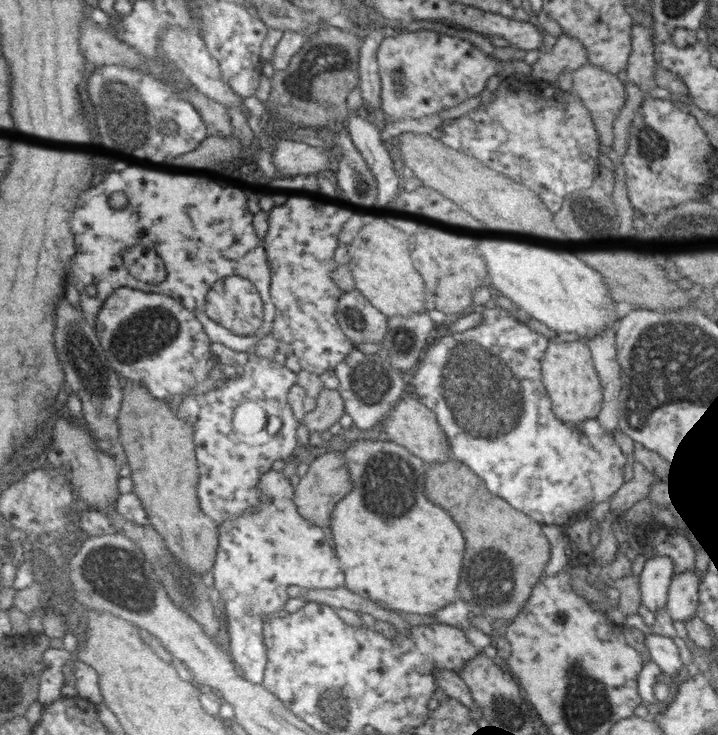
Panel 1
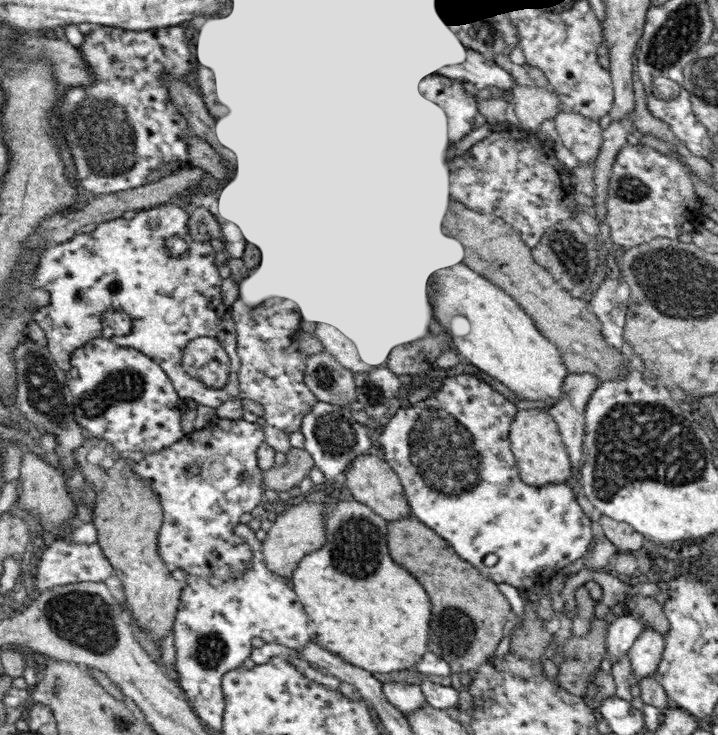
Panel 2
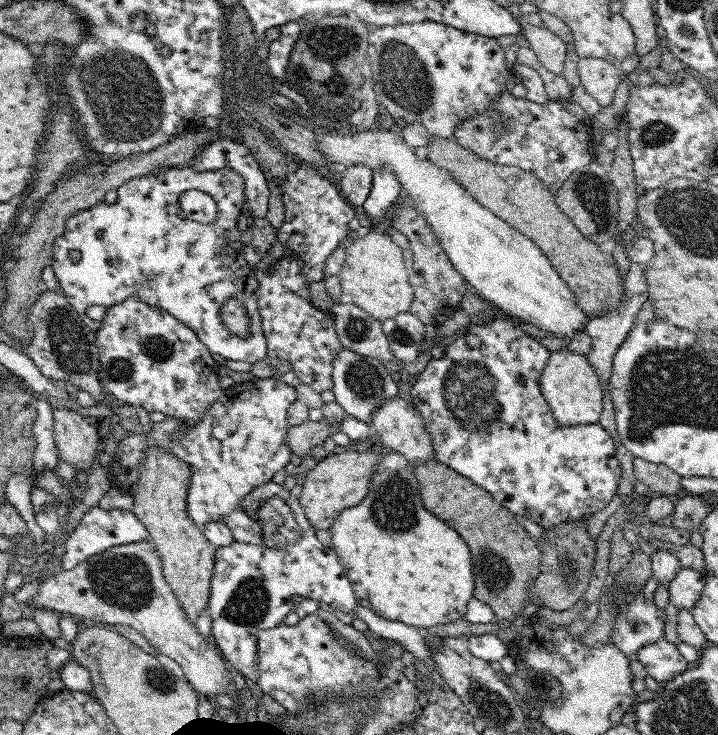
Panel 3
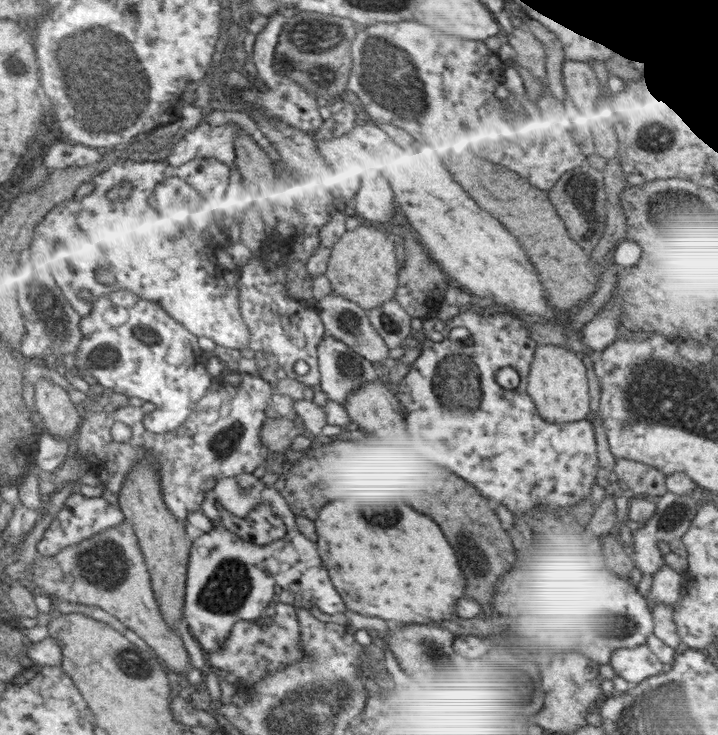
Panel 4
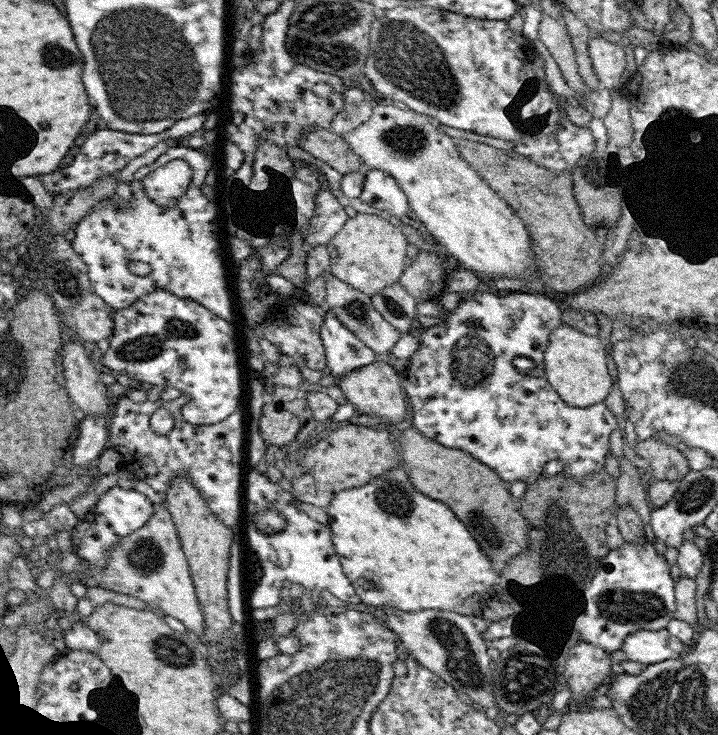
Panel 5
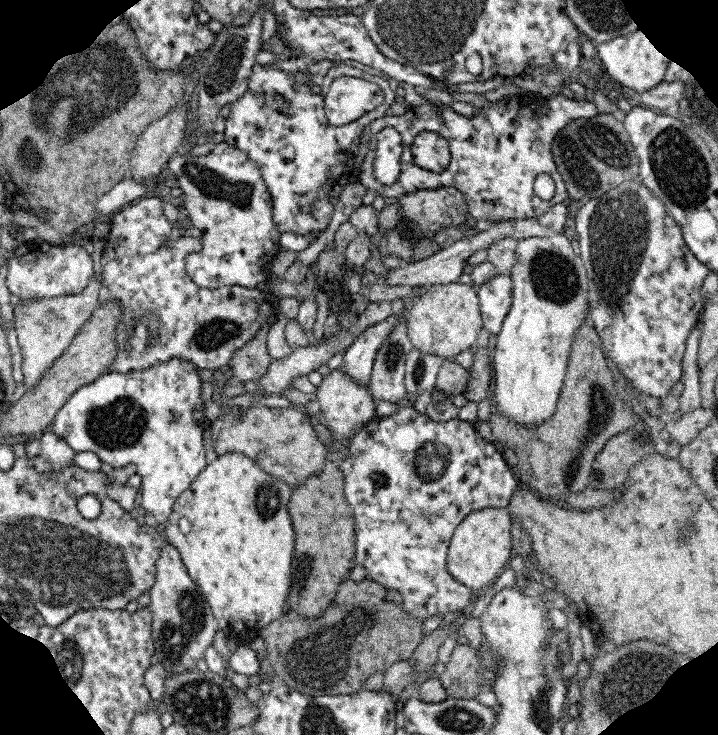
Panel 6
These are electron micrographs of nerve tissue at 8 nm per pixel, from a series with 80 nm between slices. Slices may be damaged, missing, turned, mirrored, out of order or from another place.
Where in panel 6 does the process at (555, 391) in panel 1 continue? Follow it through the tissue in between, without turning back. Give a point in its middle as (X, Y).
(480, 546)

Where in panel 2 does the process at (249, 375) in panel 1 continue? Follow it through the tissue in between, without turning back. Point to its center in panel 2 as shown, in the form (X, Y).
(198, 481)

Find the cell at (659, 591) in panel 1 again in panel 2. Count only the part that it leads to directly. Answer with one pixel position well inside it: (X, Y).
(621, 633)

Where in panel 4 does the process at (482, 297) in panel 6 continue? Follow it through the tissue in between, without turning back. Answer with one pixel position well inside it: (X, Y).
(374, 201)

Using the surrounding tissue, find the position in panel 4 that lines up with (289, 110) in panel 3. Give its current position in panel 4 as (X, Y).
(271, 104)

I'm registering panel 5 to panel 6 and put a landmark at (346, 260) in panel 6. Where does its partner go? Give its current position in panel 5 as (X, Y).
(252, 291)

